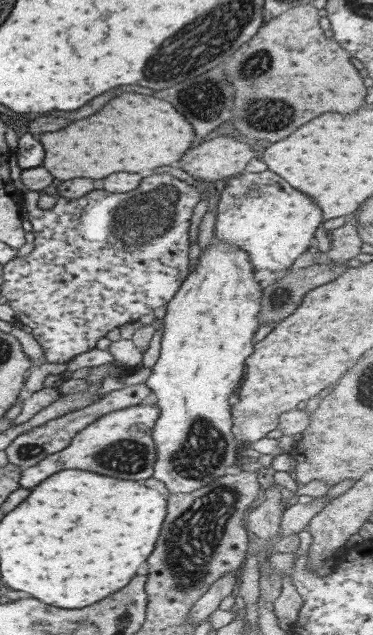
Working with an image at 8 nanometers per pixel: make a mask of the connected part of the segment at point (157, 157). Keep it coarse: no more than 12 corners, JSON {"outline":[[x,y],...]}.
{"outline":[[122,93],[42,133],[60,181],[178,161],[194,131],[170,103]]}

